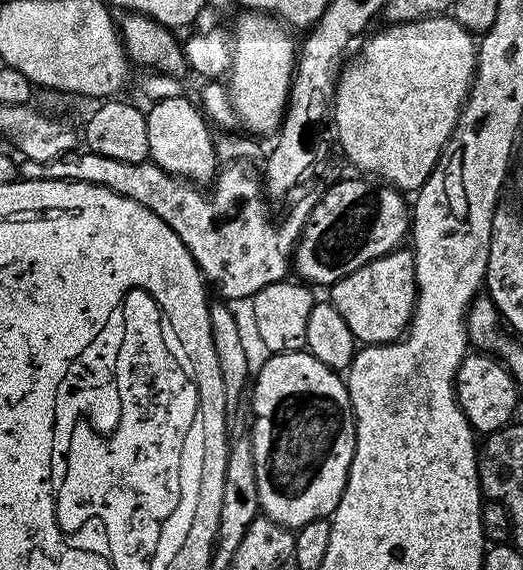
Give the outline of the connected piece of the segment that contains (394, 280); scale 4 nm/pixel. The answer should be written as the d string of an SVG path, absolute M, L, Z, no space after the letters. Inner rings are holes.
M398 247L359 267L359 271L351 271L351 275L334 283L327 297L333 302L335 311L343 315L347 327L351 327L358 342L365 345L389 345L392 341L400 341L413 319L413 307L417 303L412 252L408 248Z

